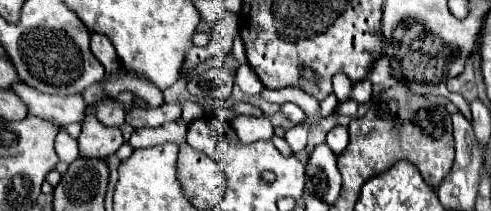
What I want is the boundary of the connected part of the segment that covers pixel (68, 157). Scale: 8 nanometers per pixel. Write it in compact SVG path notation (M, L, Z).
M60 130L56 136L56 154L66 164L74 162L78 158L78 140L68 136L66 130Z

